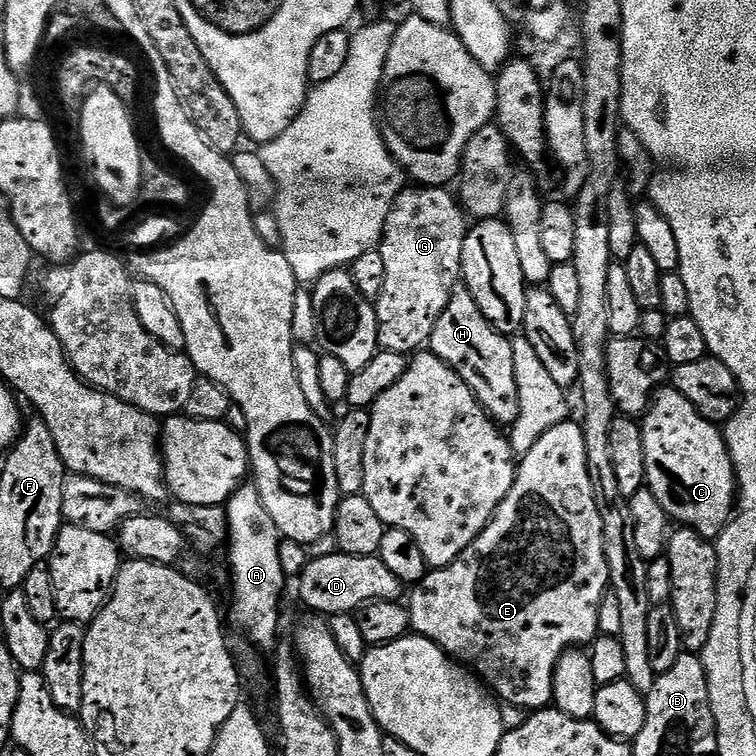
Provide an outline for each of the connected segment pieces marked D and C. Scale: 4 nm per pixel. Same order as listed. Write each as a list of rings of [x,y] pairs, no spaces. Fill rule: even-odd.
[[[337,551],[326,557],[309,559],[304,573],[298,578],[300,584],[300,596],[308,608],[313,608],[313,613],[328,614],[324,612],[340,612],[336,614],[355,613],[363,604],[371,604],[374,600],[395,600],[399,601],[402,585],[390,570],[381,562],[379,555],[375,556],[351,556],[345,552]]]
[[[665,386],[656,393],[642,417],[642,431],[647,488],[677,525],[692,528],[704,539],[715,541],[724,533],[738,504],[736,467],[732,464],[732,455],[728,453],[723,431],[711,420],[698,414],[696,407],[677,388],[671,386]]]

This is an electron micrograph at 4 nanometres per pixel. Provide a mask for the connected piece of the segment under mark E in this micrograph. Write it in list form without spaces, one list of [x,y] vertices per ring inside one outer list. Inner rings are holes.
[[[565,422],[546,430],[546,434],[542,434],[542,438],[534,442],[531,450],[523,453],[516,469],[516,482],[510,494],[500,504],[479,538],[452,564],[429,571],[428,575],[411,589],[412,601],[407,601],[406,604],[408,617],[412,619],[411,631],[415,635],[426,637],[427,640],[438,645],[449,658],[471,669],[505,705],[513,704],[516,708],[528,708],[527,710],[543,710],[553,703],[554,676],[560,659],[564,652],[575,649],[577,646],[591,645],[595,641],[600,630],[598,610],[605,596],[610,592],[602,514],[598,510],[596,491],[588,469],[584,429],[579,423],[572,423]]]

